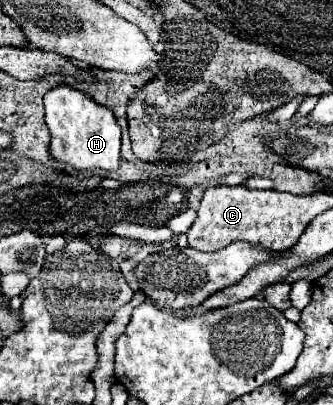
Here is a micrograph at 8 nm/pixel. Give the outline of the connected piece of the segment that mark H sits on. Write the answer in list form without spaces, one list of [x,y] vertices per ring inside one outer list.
[[[65,85],[51,89],[43,97],[43,103],[45,103],[45,123],[51,133],[49,155],[55,161],[67,163],[77,171],[87,171],[87,169],[115,171],[119,169],[121,131],[119,131],[115,115],[107,107],[97,105],[85,93],[65,87]]]

